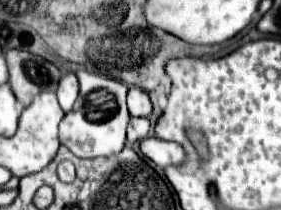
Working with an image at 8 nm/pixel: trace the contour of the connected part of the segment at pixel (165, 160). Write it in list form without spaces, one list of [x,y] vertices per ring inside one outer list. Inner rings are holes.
[[[146,137],[140,143],[140,149],[150,161],[154,161],[162,169],[166,169],[170,165],[180,165],[186,159],[184,147],[180,147],[178,143],[172,143],[172,141],[158,139],[158,137]]]

